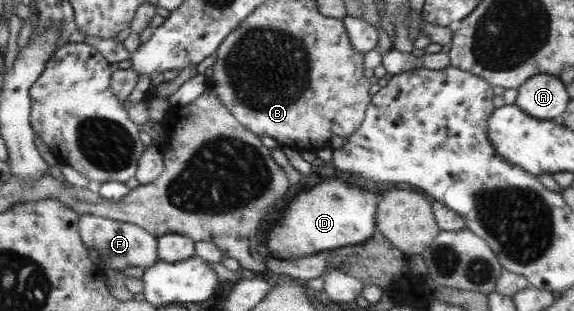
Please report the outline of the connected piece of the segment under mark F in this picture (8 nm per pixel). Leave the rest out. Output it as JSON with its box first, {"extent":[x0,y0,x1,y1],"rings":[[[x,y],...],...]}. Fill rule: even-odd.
{"extent":[77,214,157,272],"rings":[[[79,214],[77,222],[79,239],[86,248],[93,248],[99,258],[104,262],[104,267],[122,272],[130,266],[139,266],[145,272],[147,267],[151,267],[157,258],[156,238],[145,232],[143,228],[129,222],[111,220],[111,218],[101,218],[93,214]]]}

